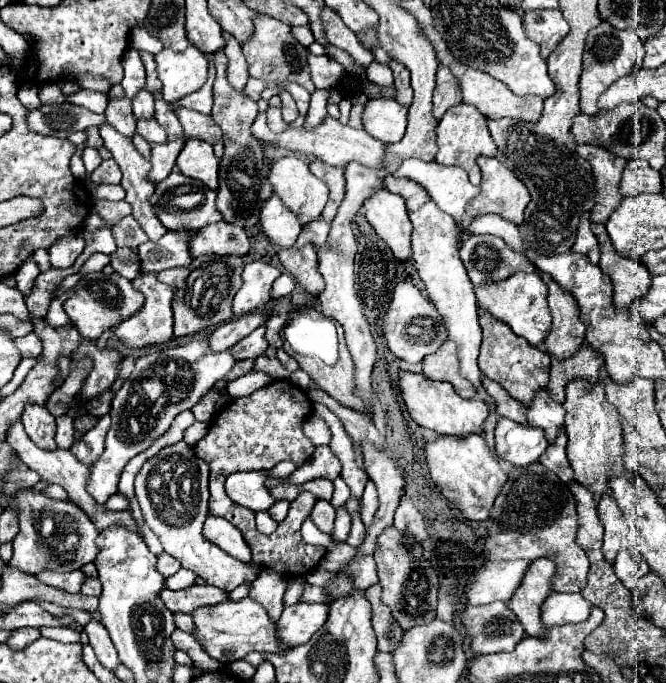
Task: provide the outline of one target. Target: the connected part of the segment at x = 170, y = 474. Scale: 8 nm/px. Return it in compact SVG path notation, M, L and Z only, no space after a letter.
M184 441L164 447L158 455L150 457L136 475L136 499L140 503L146 525L158 535L168 555L180 561L182 567L194 571L206 583L224 591L236 589L246 579L256 579L260 571L230 557L214 547L202 535L204 519L208 517L208 463L194 455L194 449Z

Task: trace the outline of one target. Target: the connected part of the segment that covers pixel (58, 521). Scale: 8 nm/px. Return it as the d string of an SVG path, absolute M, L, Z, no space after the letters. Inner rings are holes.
M32 487L20 489L16 495L8 497L6 501L8 503L4 505L4 509L16 511L18 521L20 521L20 531L12 539L12 545L14 545L14 555L10 559L12 567L18 567L22 573L34 575L44 569L74 571L74 569L80 569L82 565L96 559L96 555L98 555L98 549L96 549L98 529L88 519L88 515L82 509L78 509L74 503L50 499L48 495L44 495L42 491L36 491ZM72 533L78 535L76 547L66 545L66 539Z

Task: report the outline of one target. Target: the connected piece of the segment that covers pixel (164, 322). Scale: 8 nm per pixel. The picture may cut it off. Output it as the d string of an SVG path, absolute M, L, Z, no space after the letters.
M142 273L138 279L132 281L132 287L138 289L146 299L140 311L136 311L132 317L124 319L116 329L116 337L120 341L124 341L130 347L148 347L148 345L156 345L156 343L166 343L168 339L172 339L172 287L168 287L166 283L160 283L158 277L154 273Z

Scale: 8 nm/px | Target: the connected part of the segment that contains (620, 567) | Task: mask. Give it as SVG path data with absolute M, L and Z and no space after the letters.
M622 549L622 551L616 555L614 571L616 571L616 575L618 575L628 587L634 587L634 581L638 579L638 563L632 559L632 555L630 555L628 549Z

